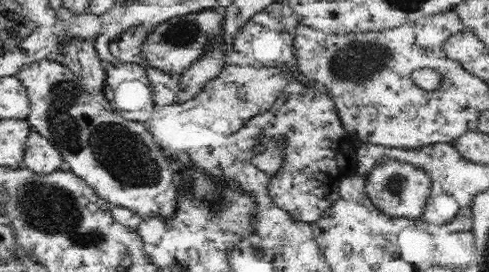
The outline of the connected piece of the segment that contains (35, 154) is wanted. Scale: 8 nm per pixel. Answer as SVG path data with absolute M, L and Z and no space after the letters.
M33 130L28 136L22 167L42 175L51 175L57 169L65 170L66 164L60 149L40 132Z

